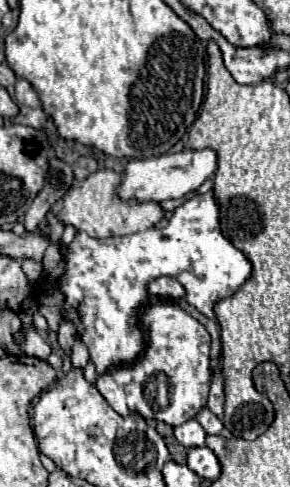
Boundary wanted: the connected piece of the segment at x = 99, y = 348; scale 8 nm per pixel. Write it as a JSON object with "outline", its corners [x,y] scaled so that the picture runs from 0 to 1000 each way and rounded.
{"outline":[[[734,394],[666,402],[659,411],[603,427],[583,460],[555,472],[514,468],[500,476],[472,476],[417,489],[355,489],[355,493],[328,493],[286,476],[266,476],[231,522],[231,554],[203,575],[210,595],[224,604],[217,653],[259,665],[272,694],[300,706],[314,739],[334,752],[334,768],[355,768],[390,752],[459,743],[493,719],[493,682],[479,669],[472,641],[486,637],[493,616],[507,612],[507,595],[493,595],[500,583],[541,567],[610,571],[638,591],[638,616],[714,653],[734,653],[734,624],[748,616],[810,604],[817,591],[866,567],[859,534],[817,509],[803,509],[803,501],[762,480],[755,427],[734,407]]]}

